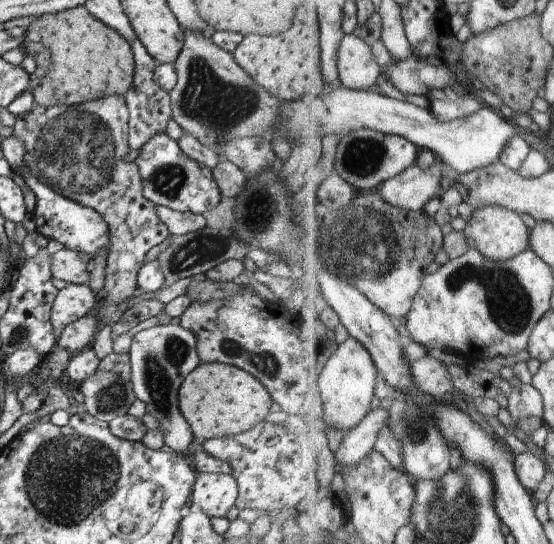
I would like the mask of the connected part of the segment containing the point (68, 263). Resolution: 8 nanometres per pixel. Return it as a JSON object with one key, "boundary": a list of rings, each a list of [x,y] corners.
{"boundary":[[[63,249],[52,254],[52,260],[50,260],[54,278],[76,285],[86,282],[90,284],[91,264],[90,256],[70,249]]]}

